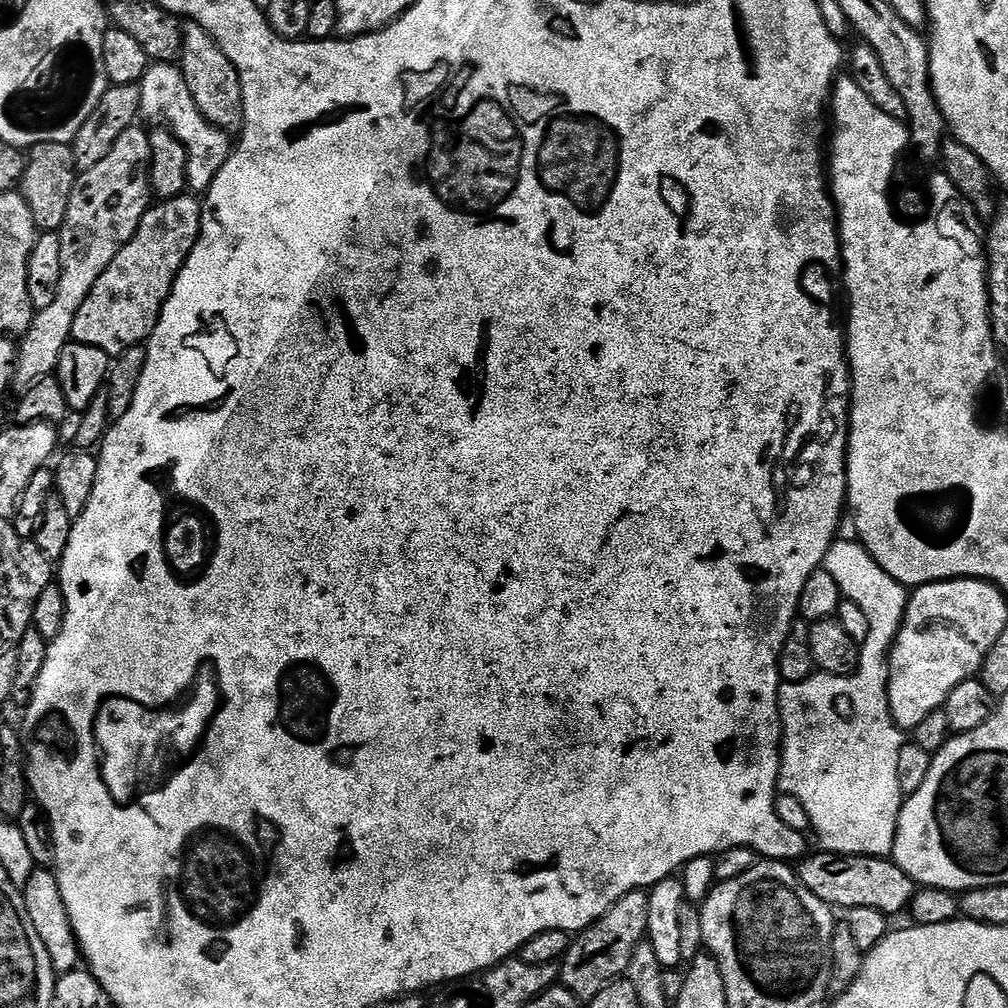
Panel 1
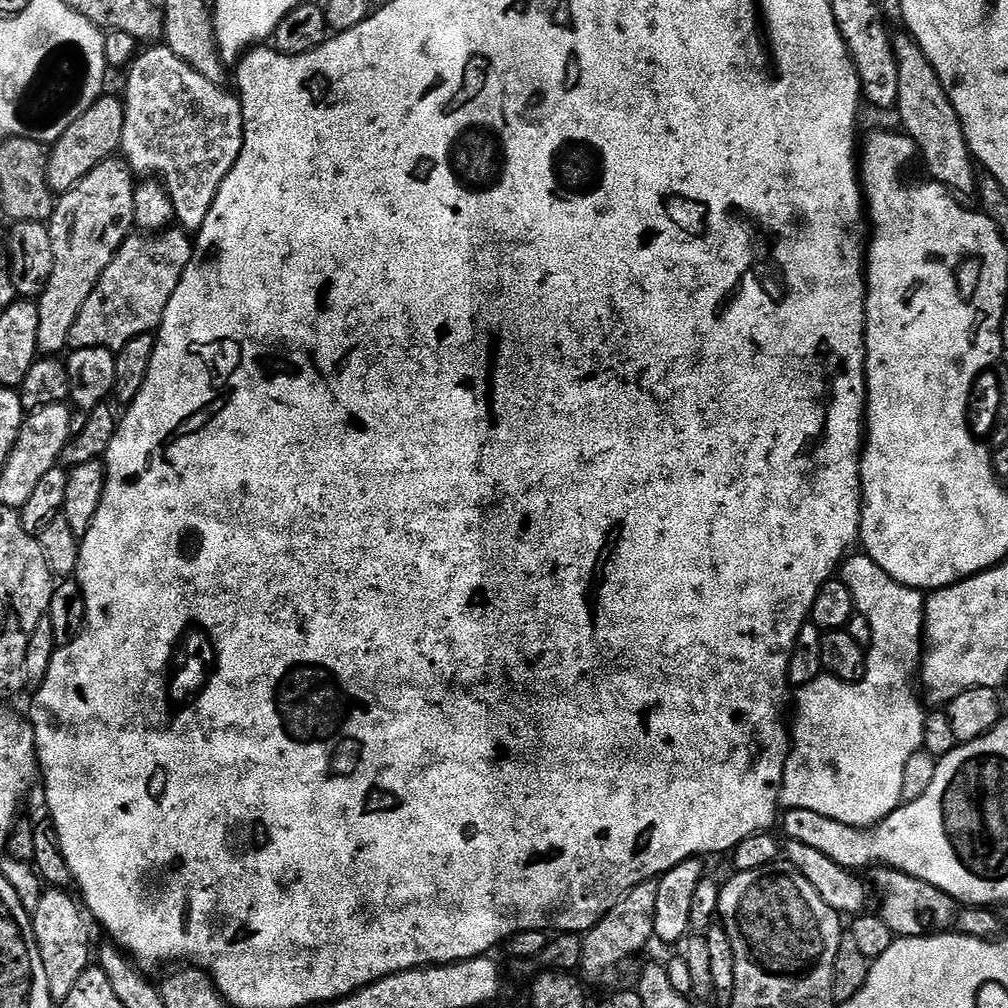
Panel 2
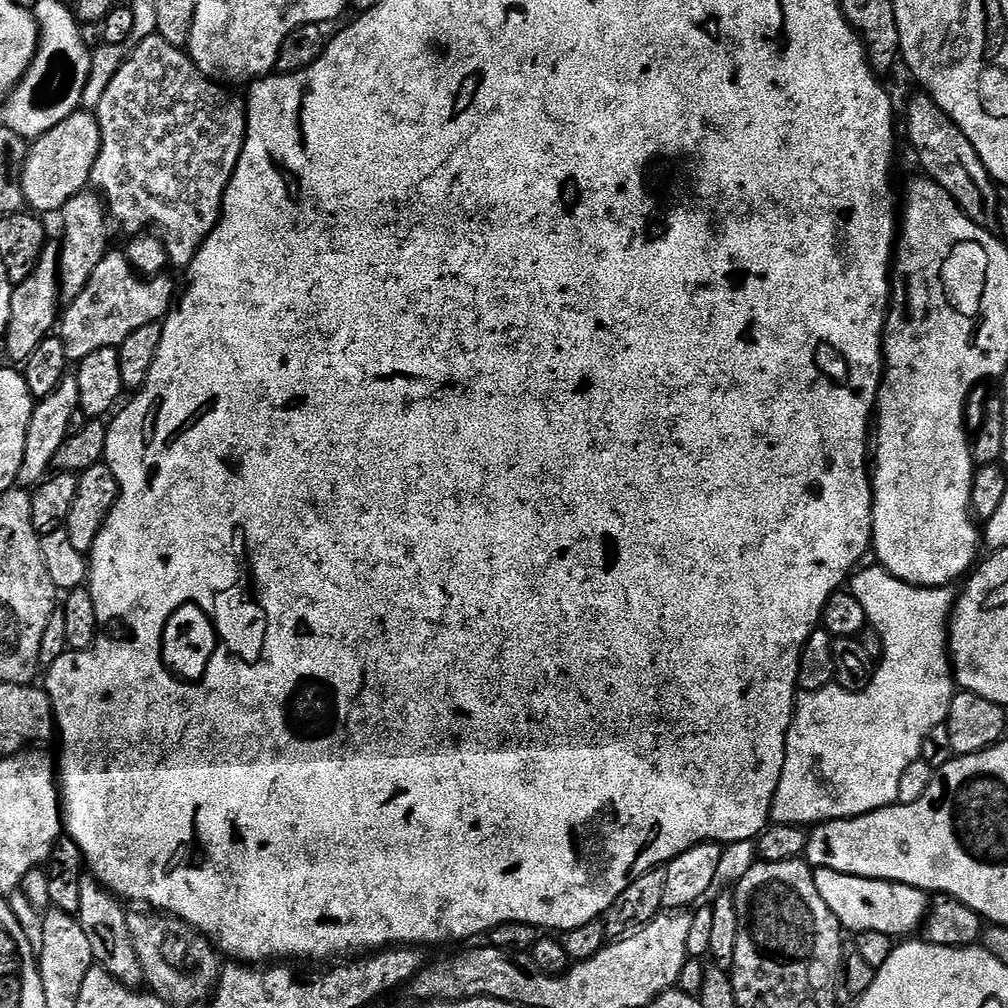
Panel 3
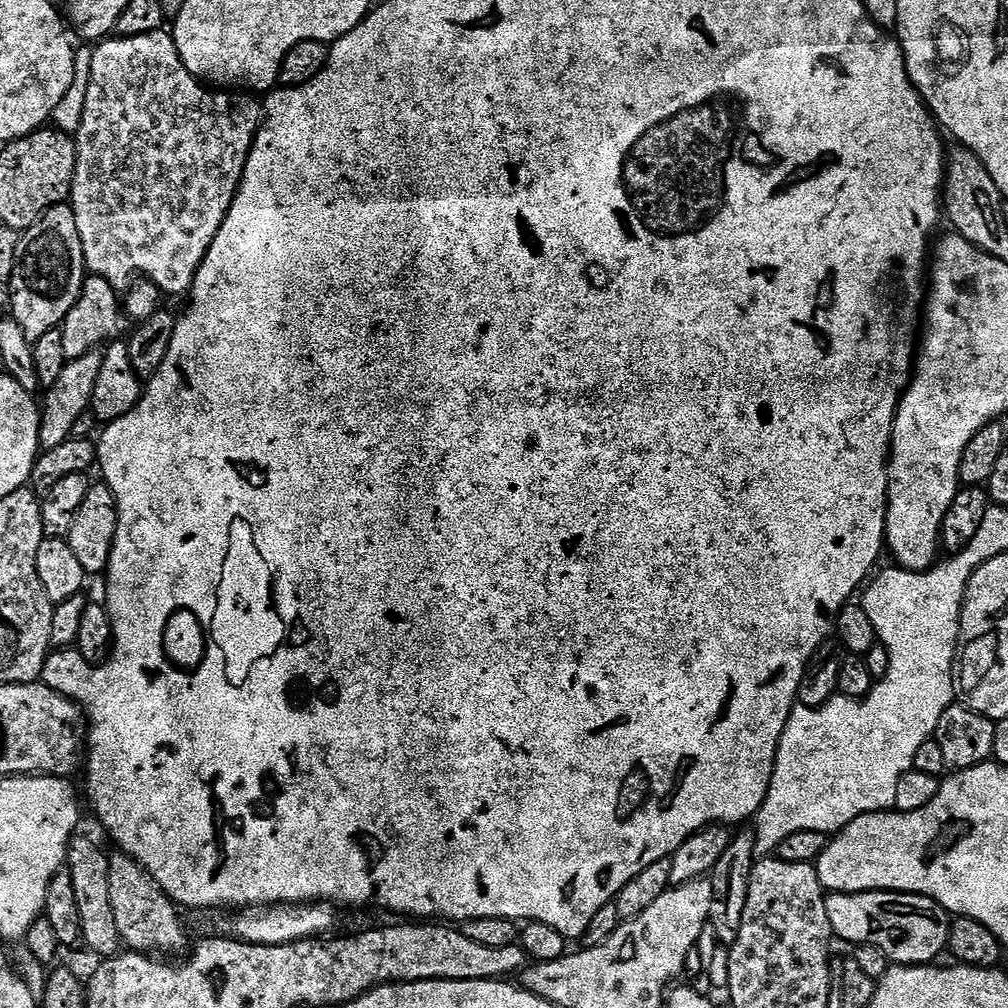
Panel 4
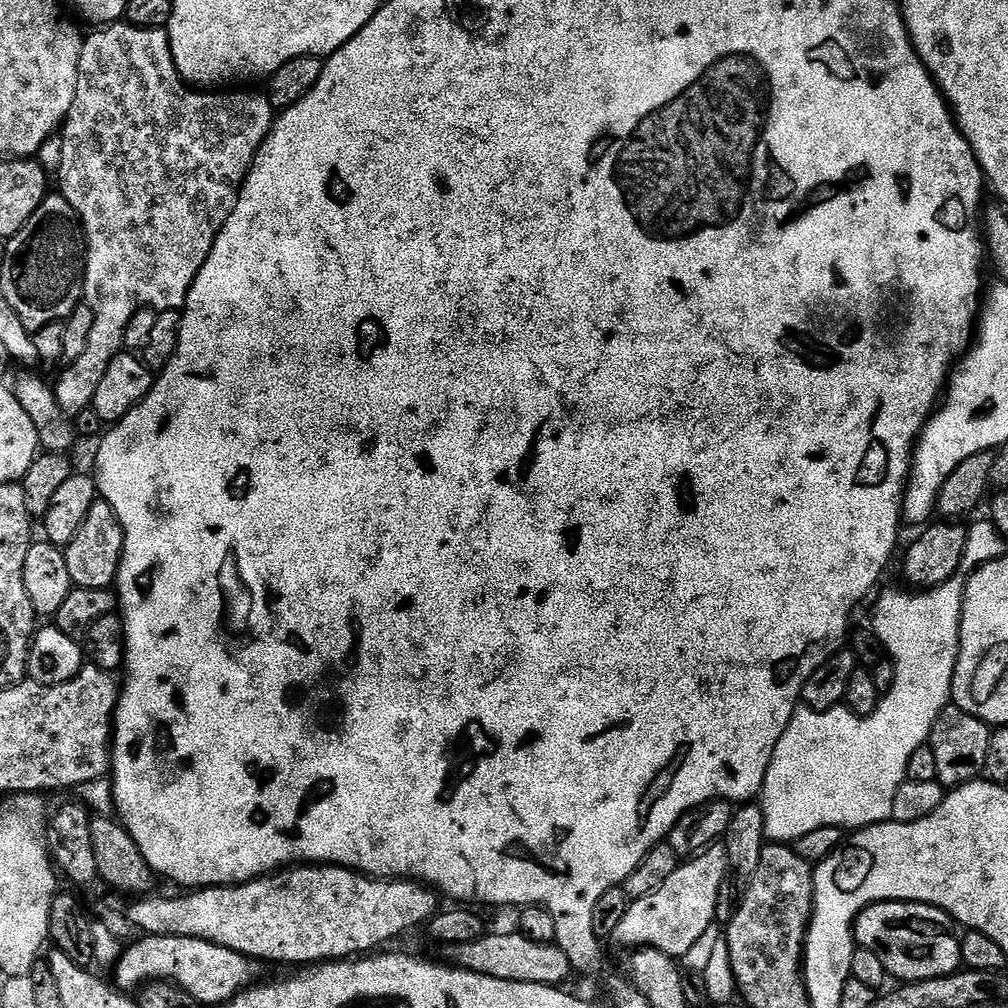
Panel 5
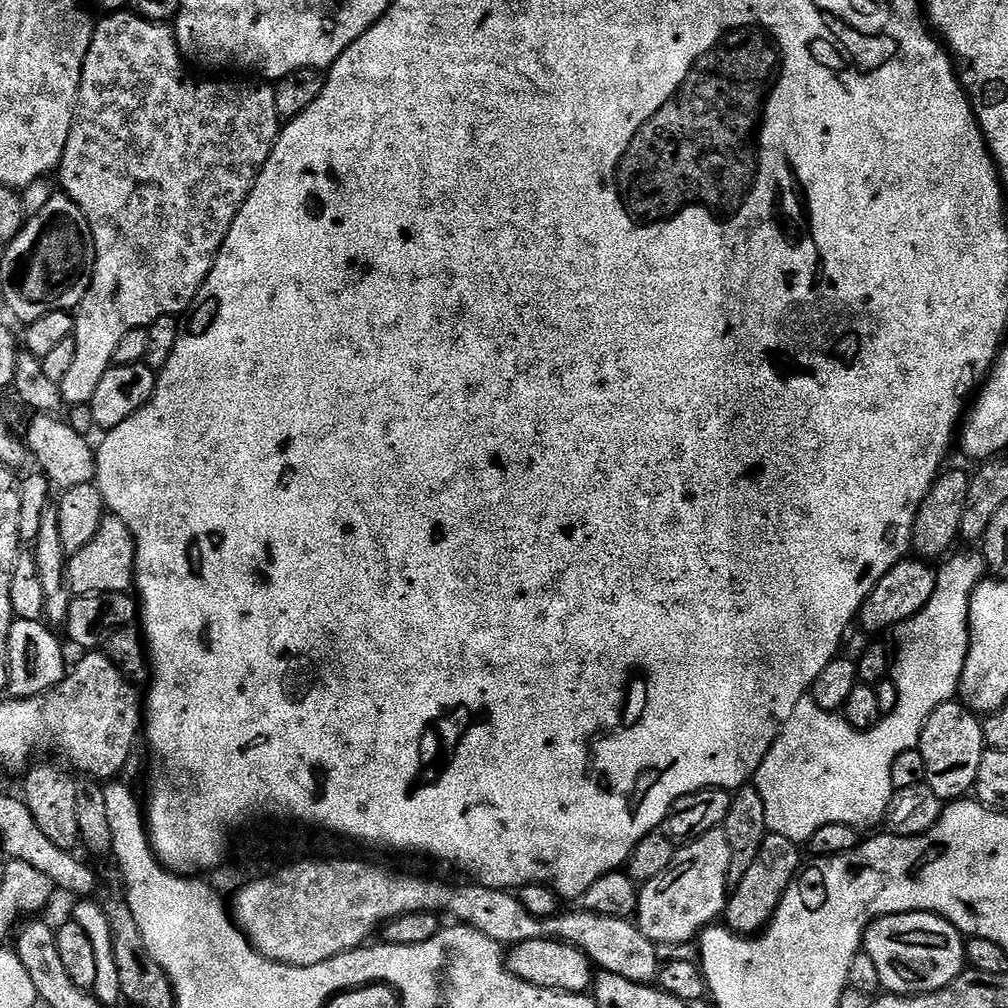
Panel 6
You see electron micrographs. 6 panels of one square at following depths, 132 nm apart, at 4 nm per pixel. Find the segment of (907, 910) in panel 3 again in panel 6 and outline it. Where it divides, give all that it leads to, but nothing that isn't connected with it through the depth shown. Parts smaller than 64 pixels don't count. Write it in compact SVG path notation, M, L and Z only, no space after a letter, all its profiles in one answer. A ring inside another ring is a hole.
M903 912L873 920L864 933L862 948L870 958L874 958L874 966L878 966L880 986L885 993L894 996L925 996L927 992L937 992L942 990L942 986L950 986L950 982L954 982L954 978L958 978L965 971L965 943L965 937L959 930L936 913Z

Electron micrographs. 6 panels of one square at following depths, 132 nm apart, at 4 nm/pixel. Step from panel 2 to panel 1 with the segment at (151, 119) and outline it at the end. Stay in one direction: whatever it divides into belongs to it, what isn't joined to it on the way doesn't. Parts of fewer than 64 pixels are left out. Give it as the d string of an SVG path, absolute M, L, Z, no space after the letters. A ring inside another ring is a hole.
M149 63L139 85L141 113L152 120L161 116L164 119L161 121L176 133L176 137L184 143L184 149L188 151L188 188L196 194L207 193L218 170L222 170L232 154L234 144L229 133L211 124L202 114L202 110L198 110L194 94L190 94L190 86L186 86L186 78L175 63Z

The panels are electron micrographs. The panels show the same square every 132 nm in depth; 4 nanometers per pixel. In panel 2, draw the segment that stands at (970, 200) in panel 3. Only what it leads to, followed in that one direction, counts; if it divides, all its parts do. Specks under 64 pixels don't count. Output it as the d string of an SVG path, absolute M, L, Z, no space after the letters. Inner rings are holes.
M907 34L897 35L894 40L896 61L898 62L898 102L895 111L900 112L899 127L916 144L916 152L924 159L933 181L944 185L953 193L968 192L977 187L978 172L972 169L974 157L968 149L968 140L964 137L964 128L958 114L938 78L930 66L926 54L918 42Z

